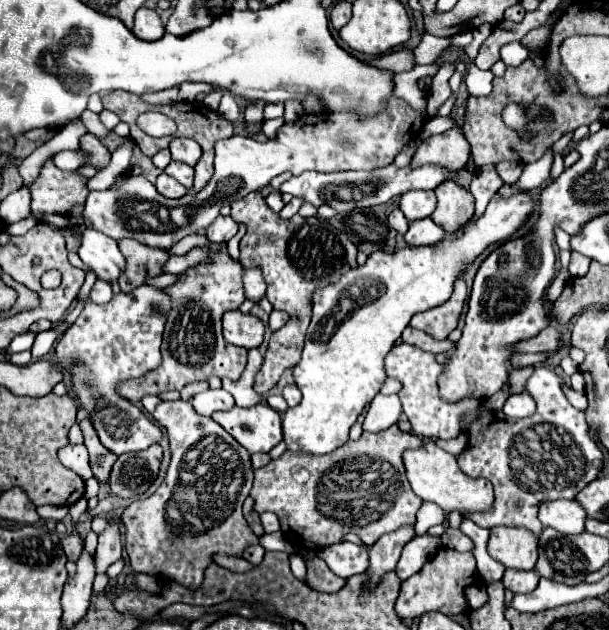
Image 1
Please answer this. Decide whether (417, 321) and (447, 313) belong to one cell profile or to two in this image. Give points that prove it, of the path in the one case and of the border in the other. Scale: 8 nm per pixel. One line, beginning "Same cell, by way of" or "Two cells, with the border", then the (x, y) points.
Same cell, by way of (429, 316)

